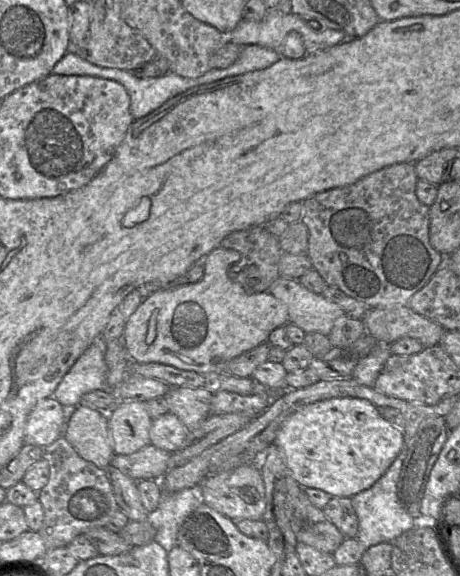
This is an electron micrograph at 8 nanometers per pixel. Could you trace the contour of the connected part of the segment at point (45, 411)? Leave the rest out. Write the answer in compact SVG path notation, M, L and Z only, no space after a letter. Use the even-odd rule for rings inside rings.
M53 397L40 400L27 418L24 443L46 447L65 434L63 406Z

